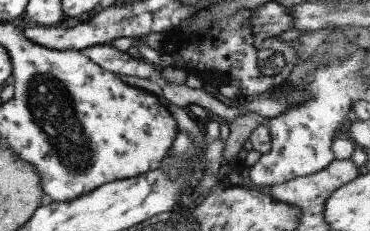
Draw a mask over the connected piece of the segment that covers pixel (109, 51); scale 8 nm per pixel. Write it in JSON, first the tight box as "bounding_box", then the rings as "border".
{"bounding_box":[80,44,160,80],"border":[[[102,44],[82,48],[80,51],[86,52],[86,57],[94,64],[128,80],[134,76],[145,79],[150,78],[150,76],[156,76],[156,78],[160,76],[160,71],[153,68],[152,63],[136,60],[136,58],[132,58],[124,51],[114,47]]]}

